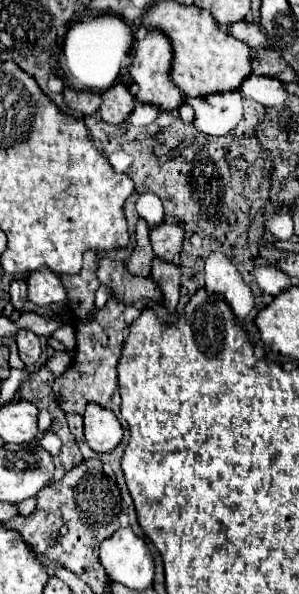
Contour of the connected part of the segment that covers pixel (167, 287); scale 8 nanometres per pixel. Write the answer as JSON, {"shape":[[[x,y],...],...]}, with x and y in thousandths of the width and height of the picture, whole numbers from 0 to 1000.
{"shape":[[[515,434],[502,465],[535,478],[555,519],[582,525],[602,502],[602,451],[582,441],[548,441],[535,434]]]}

